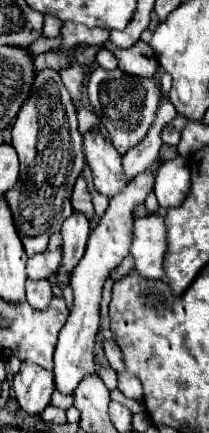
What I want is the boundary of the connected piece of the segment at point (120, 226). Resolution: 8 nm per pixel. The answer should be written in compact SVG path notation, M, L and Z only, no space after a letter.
M143 171L131 183L117 193L113 199L109 199L109 207L105 215L101 217L95 231L91 231L87 241L87 251L83 259L77 263L77 267L71 273L71 289L75 293L73 309L67 317L67 323L63 325L59 333L59 343L55 351L55 385L63 395L69 395L77 389L83 377L97 375L97 367L93 363L93 345L95 335L99 331L99 303L101 303L101 289L105 279L111 275L111 271L129 255L133 223L135 221L135 209L145 203L147 195L153 191L155 183L155 171Z

